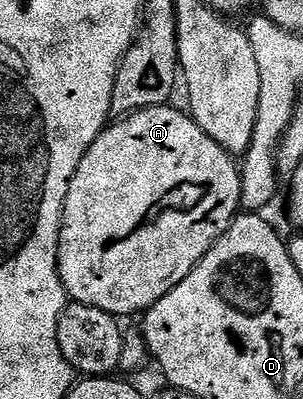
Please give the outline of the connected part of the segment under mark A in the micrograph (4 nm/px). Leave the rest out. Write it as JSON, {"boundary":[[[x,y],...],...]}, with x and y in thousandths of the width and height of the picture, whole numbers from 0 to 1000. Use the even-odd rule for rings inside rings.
{"boundary":[[[538,263],[528,268],[492,268],[472,278],[452,278],[432,288],[393,296],[386,303],[353,313],[304,353],[290,383],[264,404],[238,454],[224,464],[224,494],[211,504],[205,526],[205,571],[198,574],[198,604],[191,607],[191,682],[205,697],[205,712],[221,742],[248,759],[314,767],[380,794],[403,789],[455,789],[495,777],[528,744],[541,744],[571,719],[594,714],[620,684],[650,664],[713,614],[713,604],[752,571],[772,541],[789,536],[799,506],[792,504],[792,464],[799,461],[799,434],[776,391],[752,386],[611,276],[584,278],[574,263]]]}

